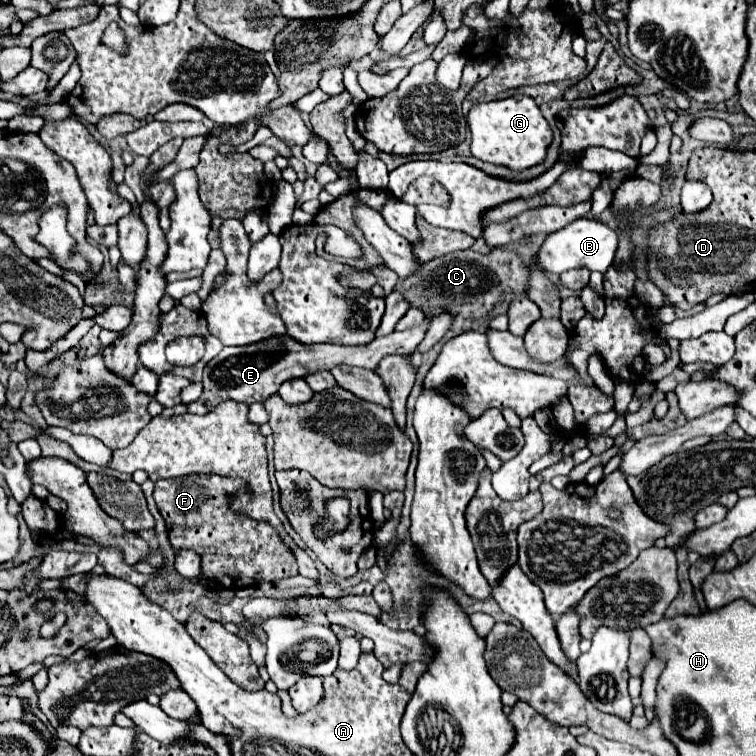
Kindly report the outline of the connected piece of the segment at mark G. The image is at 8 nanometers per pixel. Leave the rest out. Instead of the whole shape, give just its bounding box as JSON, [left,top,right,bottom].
[467,95,553,171]

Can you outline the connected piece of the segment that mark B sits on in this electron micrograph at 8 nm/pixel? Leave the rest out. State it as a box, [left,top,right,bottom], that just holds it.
[537,217,617,275]

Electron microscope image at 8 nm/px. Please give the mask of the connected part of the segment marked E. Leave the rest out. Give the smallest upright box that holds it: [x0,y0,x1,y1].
[185,325,427,415]

